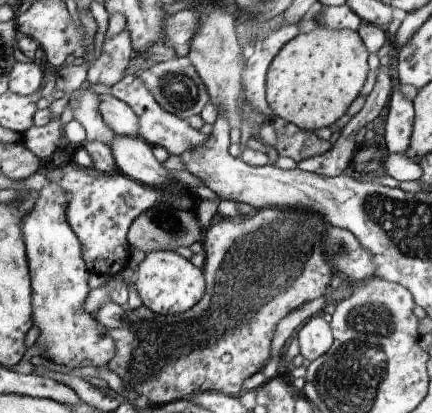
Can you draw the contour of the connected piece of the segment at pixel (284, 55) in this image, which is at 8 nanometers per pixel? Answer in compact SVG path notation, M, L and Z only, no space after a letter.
M317 27L309 33L296 35L278 51L268 67L266 100L269 104L269 112L306 131L318 130L334 124L346 114L350 104L362 92L369 71L369 55L358 31Z

